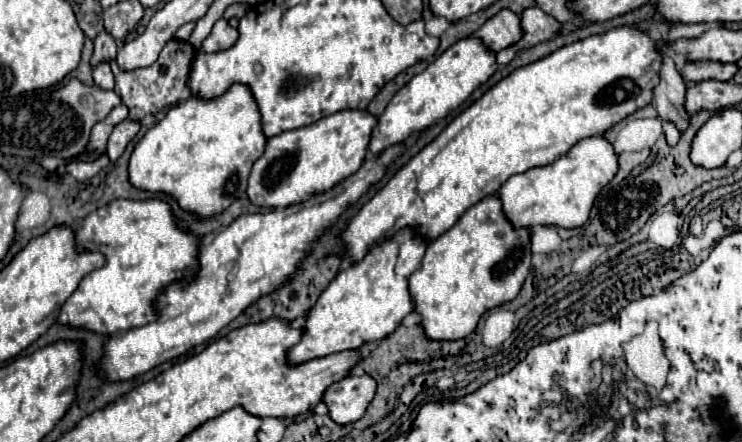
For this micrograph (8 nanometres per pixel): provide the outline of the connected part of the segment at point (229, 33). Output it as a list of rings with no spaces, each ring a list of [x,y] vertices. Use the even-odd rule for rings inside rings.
[[[217,20],[211,34],[203,40],[201,44],[201,52],[221,52],[231,48],[239,38],[239,32],[235,28],[231,28],[229,24],[225,24],[225,20]]]

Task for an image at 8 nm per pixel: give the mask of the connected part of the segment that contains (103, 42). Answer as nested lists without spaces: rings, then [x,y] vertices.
[[[105,30],[95,38],[93,42],[93,56],[91,56],[91,66],[95,68],[97,64],[101,62],[107,62],[107,60],[115,60],[117,56],[117,44],[115,40],[111,38],[111,34],[107,34]]]

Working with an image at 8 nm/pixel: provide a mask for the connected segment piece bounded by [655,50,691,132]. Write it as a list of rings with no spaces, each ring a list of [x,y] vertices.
[[[663,50],[663,68],[661,68],[661,82],[655,88],[655,108],[665,122],[673,122],[679,132],[691,122],[691,114],[685,110],[685,80],[677,72],[671,56]]]

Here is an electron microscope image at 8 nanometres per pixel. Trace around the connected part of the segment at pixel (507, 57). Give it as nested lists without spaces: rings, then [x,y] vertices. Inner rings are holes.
[[[537,6],[525,8],[521,12],[519,20],[521,20],[523,34],[521,34],[521,38],[513,46],[507,46],[507,48],[503,48],[503,50],[497,52],[497,62],[499,64],[509,64],[519,50],[531,48],[531,46],[535,46],[539,42],[545,42],[545,40],[551,40],[561,30],[561,24],[553,16],[545,14]]]

